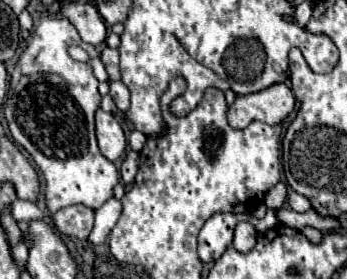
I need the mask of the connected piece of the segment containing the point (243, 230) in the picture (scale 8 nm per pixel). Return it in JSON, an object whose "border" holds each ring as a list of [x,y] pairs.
{"border":[[[239,223],[237,229],[235,229],[235,239],[233,239],[233,247],[241,253],[245,251],[251,251],[257,243],[257,233],[253,229],[253,225],[249,223]]]}

